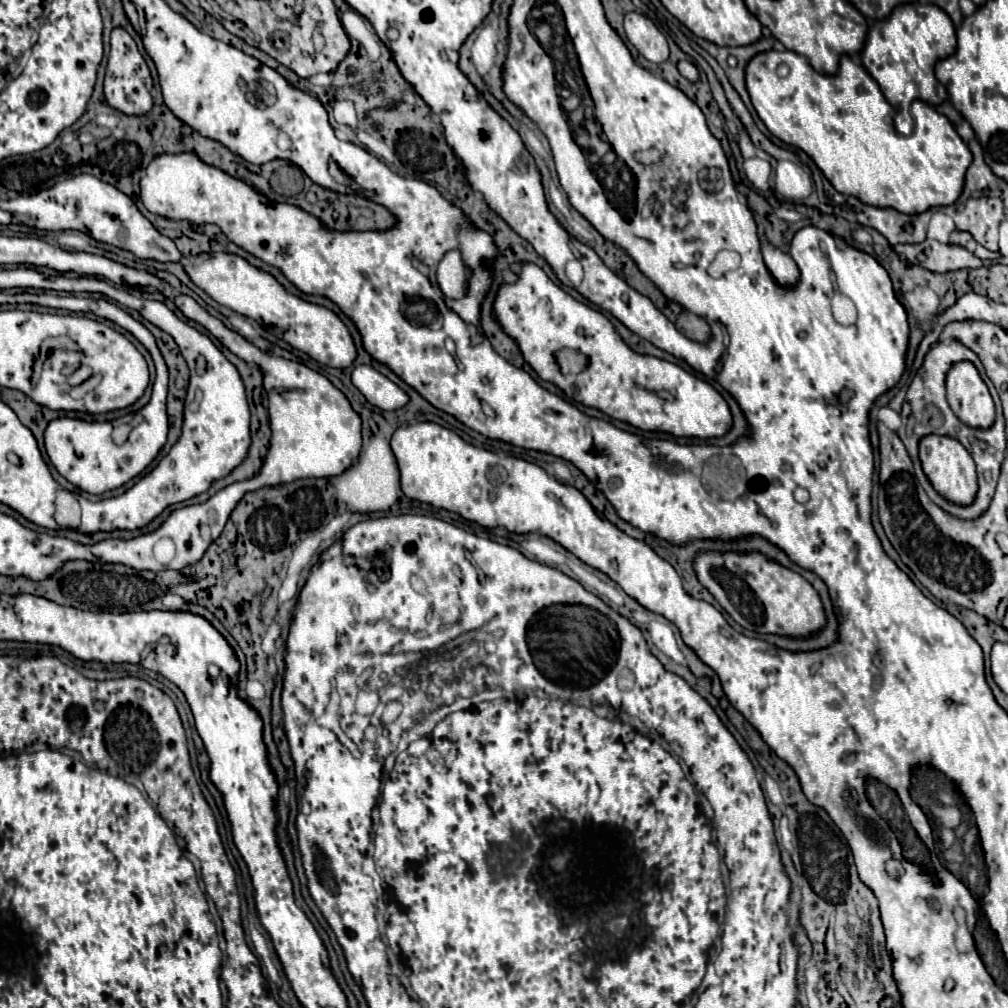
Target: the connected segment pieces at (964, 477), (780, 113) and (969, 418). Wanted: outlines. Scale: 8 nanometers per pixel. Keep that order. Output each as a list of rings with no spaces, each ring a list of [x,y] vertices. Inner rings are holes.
[[[928,434],[920,440],[920,462],[924,468],[924,474],[932,482],[932,486],[946,498],[952,500],[954,504],[968,504],[972,496],[976,496],[976,466],[970,456],[970,452],[950,436],[936,436]]]
[[[760,52],[746,64],[746,90],[750,94],[754,110],[758,112],[770,134],[786,144],[804,150],[830,180],[830,184],[842,194],[852,194],[870,206],[894,208],[904,214],[918,214],[934,206],[950,206],[962,192],[964,172],[972,162],[972,152],[956,134],[952,122],[944,114],[936,112],[930,104],[914,100],[914,132],[910,136],[898,134],[894,128],[892,106],[886,102],[872,76],[868,76],[868,72],[848,54],[840,58],[838,72],[834,76],[828,76],[814,72],[806,58],[796,52]],[[780,64],[786,64],[790,70],[790,74],[784,78],[778,76]]]
[[[970,360],[952,364],[946,376],[948,404],[954,414],[972,428],[988,428],[994,422],[994,402],[988,386]]]

